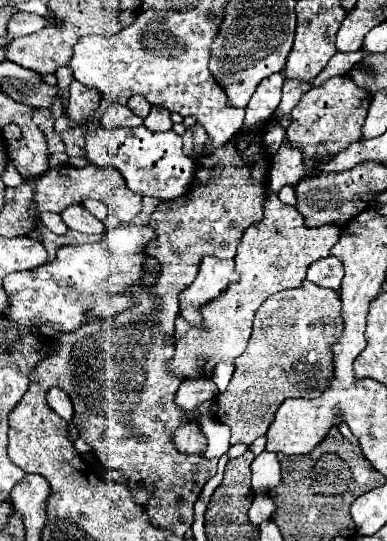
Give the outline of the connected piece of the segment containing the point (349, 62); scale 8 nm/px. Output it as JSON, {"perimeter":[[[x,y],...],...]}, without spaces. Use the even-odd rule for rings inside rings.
{"perimeter":[[[356,51],[356,53],[334,53],[334,57],[328,61],[328,65],[324,67],[324,71],[320,71],[320,75],[316,75],[316,79],[312,81],[314,87],[324,85],[324,81],[328,81],[330,77],[336,75],[346,75],[360,59],[364,59],[364,51]]]}

